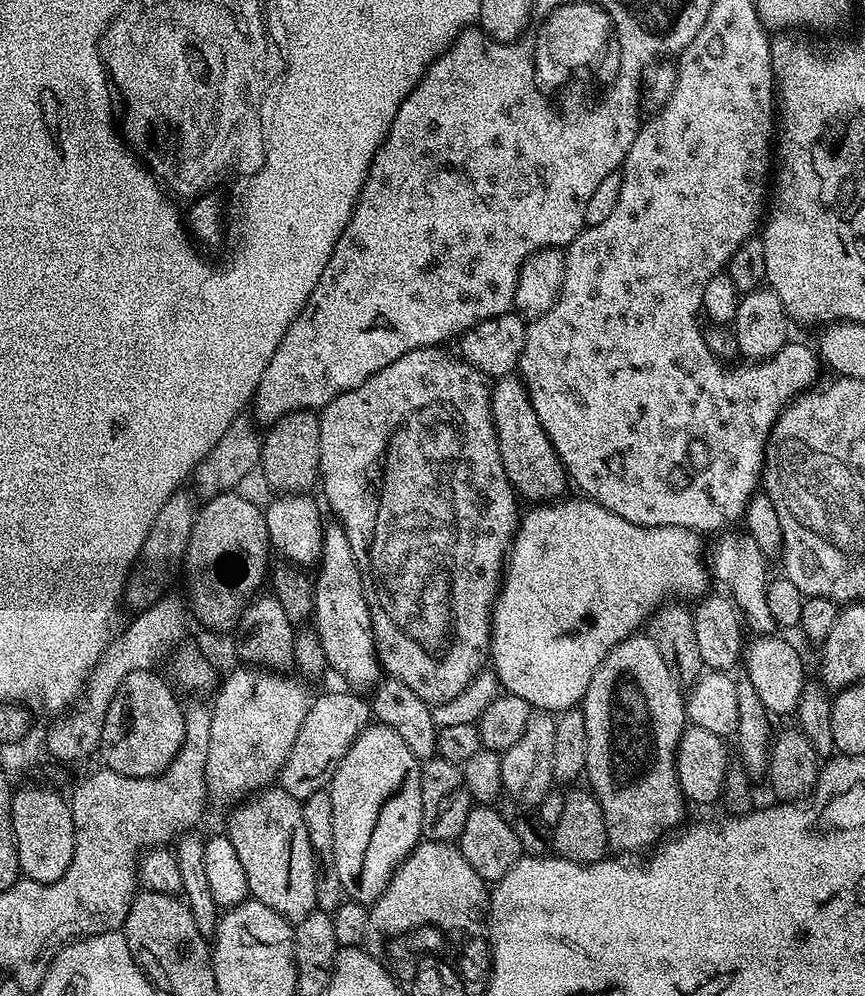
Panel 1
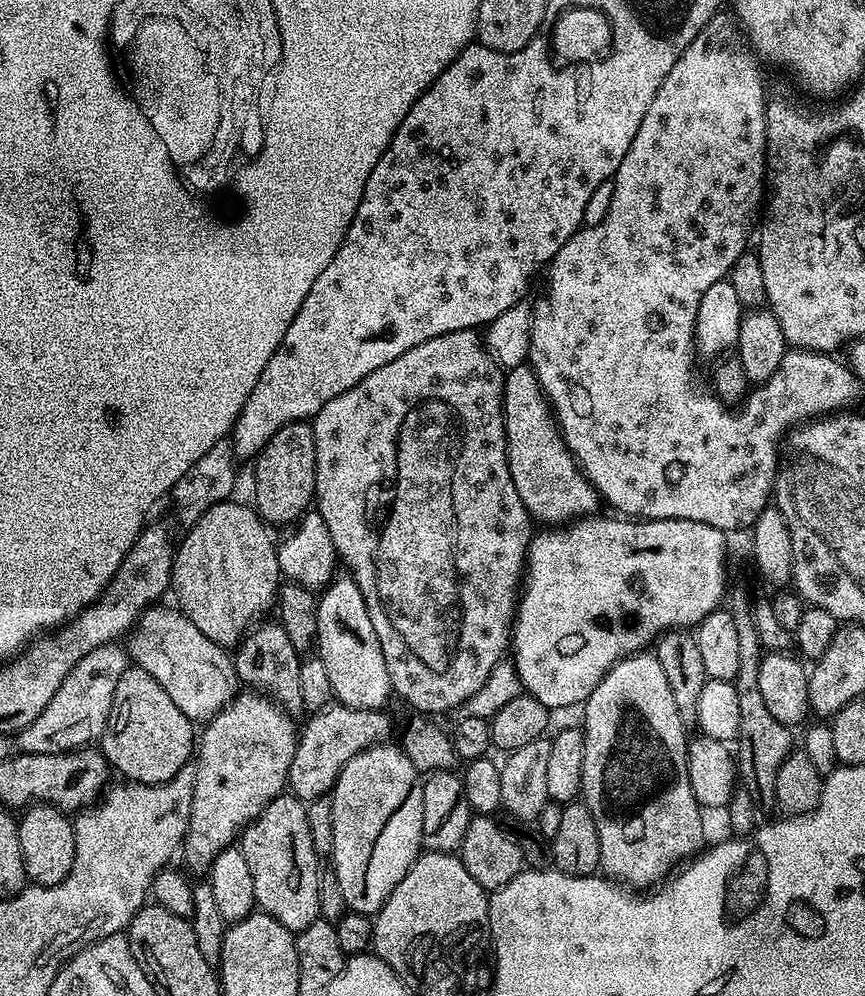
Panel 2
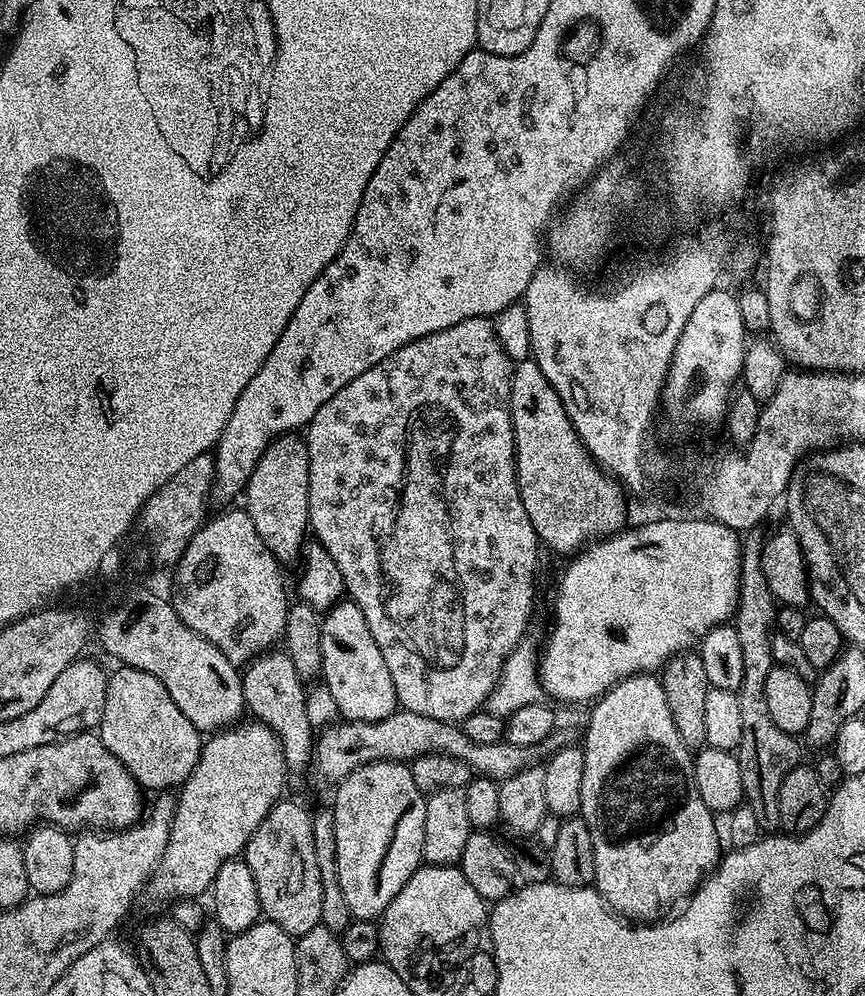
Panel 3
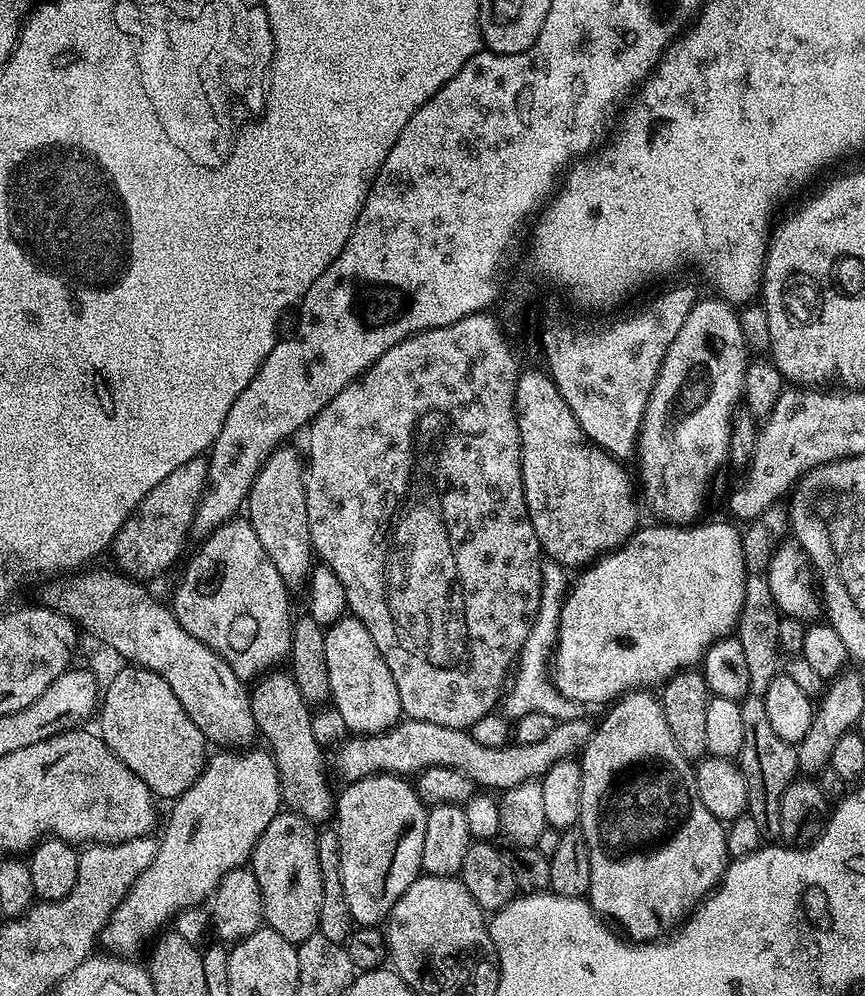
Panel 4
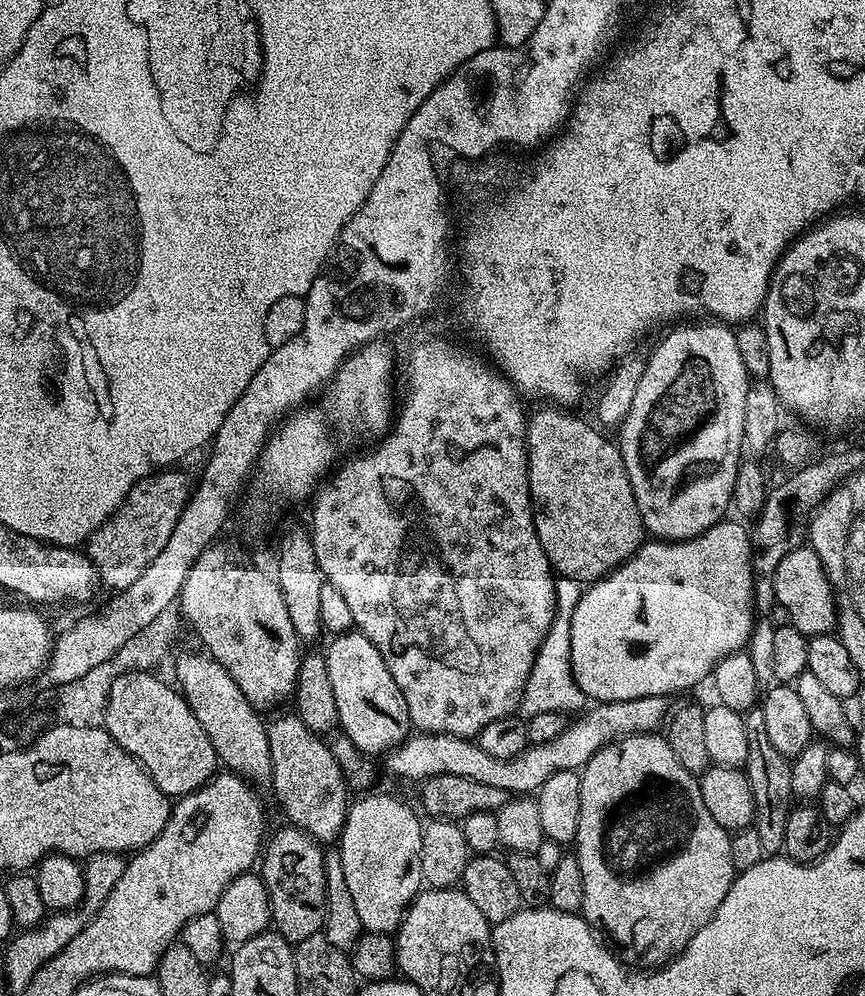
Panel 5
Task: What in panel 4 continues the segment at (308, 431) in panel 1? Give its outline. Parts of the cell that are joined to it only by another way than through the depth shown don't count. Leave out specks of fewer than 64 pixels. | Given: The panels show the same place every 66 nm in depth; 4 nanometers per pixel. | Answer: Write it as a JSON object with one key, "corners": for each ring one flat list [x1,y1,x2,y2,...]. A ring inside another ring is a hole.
{"corners":[[281,446,268,455,262,470,254,478,246,501,246,519,254,526,262,550,274,562,274,570,282,574,282,582,289,589,303,585,312,575,314,553,310,538,310,518,306,518,304,493,305,461,289,446]]}

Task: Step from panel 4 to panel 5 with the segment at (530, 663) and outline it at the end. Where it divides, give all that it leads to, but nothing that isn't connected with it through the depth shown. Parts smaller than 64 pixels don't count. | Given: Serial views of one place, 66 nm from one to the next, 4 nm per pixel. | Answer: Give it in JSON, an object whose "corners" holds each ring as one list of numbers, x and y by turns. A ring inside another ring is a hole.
{"corners":[[565,576,556,582,556,613,552,619,548,633,536,655,534,666,530,670,530,678,524,687,520,699,519,715,531,718,538,714,576,714,585,707,586,697,572,677,572,663,570,662,570,622,574,618,574,606,578,606,582,585,576,580]]}

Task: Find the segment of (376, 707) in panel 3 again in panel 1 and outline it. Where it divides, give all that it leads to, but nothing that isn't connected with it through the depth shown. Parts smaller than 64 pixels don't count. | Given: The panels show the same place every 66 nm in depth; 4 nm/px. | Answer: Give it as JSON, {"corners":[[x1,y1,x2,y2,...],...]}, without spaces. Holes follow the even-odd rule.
{"corners":[[328,522,324,525,324,549,320,555,320,562,318,565,320,573,314,576,314,610,312,611,314,617,314,627,318,638,322,638,322,650,326,650,326,658,328,659,328,667,334,673,337,672,342,679,345,680,347,687,352,690,364,690,360,688,368,688,367,690,375,689,376,685,382,679,382,669,380,667,380,658,376,655,376,639,374,638,374,630,372,629,372,619,370,618,370,610,366,602,366,594,362,586,362,574,358,570,358,562,354,558,354,550,350,546,350,538,344,532,343,524,339,522]]}

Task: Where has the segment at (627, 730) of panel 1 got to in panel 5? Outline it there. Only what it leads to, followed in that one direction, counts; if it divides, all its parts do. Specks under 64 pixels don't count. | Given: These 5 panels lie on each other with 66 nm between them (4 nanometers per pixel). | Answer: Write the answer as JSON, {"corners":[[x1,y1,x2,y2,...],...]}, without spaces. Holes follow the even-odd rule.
{"corners":[[641,732,638,736,627,736,624,740,618,740,614,744,607,744,604,748,600,748,598,754,594,754,594,758,590,758,590,762,584,765,580,772,580,797,582,798,582,810,578,810,574,855,582,870,582,898,584,899,582,915,584,919,599,929,609,941,612,939,617,944,615,945,617,949,624,948,622,956,629,965,643,966,651,970,667,964,673,956,687,946,697,930,714,915,722,898,726,898,733,880,736,879,738,870,734,866,734,858,730,858,732,836,728,829,714,822,714,814,710,814,710,810,706,810,706,802,702,802,699,779,692,776,690,770,686,770,682,762,678,762,678,758,674,758,674,750,670,750,667,739,660,734]]}

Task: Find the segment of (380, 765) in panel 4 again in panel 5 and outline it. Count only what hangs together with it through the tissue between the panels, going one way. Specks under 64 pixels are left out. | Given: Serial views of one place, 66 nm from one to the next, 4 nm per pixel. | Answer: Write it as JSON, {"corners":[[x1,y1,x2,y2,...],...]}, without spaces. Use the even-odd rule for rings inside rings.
{"corners":[[643,696,633,700,610,700,589,707,576,720,569,723,550,742,532,744,518,753,514,758,494,758,480,748,479,743,463,736,440,736,436,732,420,732,409,735,397,748,387,753,388,768,396,776,405,776,408,780,423,782,432,776,454,774,470,782,482,782,482,786,498,786,509,794,535,794,539,792,542,782,550,774,562,770,583,769,584,765,598,754,600,748,624,740,627,736,638,736,641,732,655,733,656,728,665,723,669,715,669,701,662,696]]}

